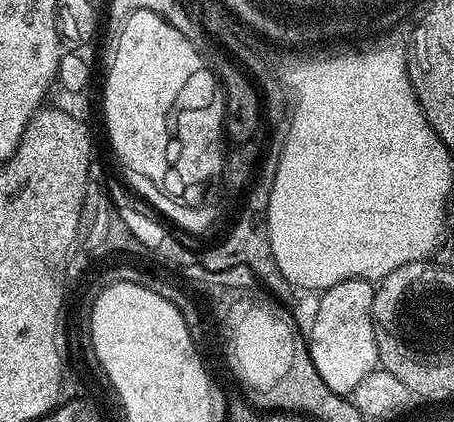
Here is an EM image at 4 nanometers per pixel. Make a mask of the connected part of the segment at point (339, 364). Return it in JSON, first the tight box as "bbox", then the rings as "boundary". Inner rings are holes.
{"bbox":[309,280,379,394],"boundary":[[[346,280],[326,289],[318,297],[319,305],[311,320],[309,347],[313,366],[317,366],[329,390],[340,394],[353,393],[361,380],[379,364],[375,327],[371,321],[374,297],[375,288],[370,280]]]}

